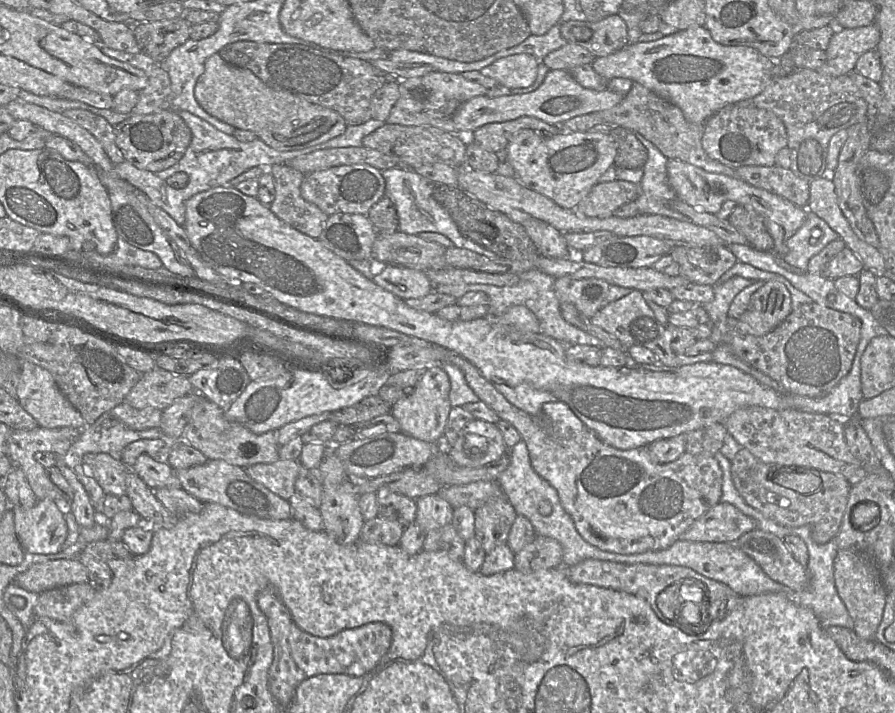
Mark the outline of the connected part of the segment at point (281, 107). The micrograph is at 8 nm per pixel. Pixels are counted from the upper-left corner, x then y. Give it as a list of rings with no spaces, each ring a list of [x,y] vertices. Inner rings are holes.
[[[213,54],[205,61],[194,96],[201,108],[212,117],[235,129],[251,131],[269,147],[282,152],[324,143],[342,135],[348,126],[336,111],[287,91],[268,87],[251,71],[228,64],[219,54]]]

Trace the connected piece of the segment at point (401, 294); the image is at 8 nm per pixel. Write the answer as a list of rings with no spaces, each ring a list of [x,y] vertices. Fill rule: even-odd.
[[[379,264],[373,281],[402,300],[423,298],[432,291],[424,271],[403,266]]]

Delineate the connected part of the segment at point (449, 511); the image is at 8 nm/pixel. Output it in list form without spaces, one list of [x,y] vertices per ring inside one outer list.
[[[430,494],[416,500],[415,522],[427,534],[452,522],[454,508],[439,494]]]

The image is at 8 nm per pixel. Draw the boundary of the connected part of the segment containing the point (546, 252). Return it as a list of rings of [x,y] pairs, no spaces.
[[[529,219],[521,224],[537,247],[540,255],[548,258],[569,258],[573,253],[567,246],[563,234],[544,221]]]

